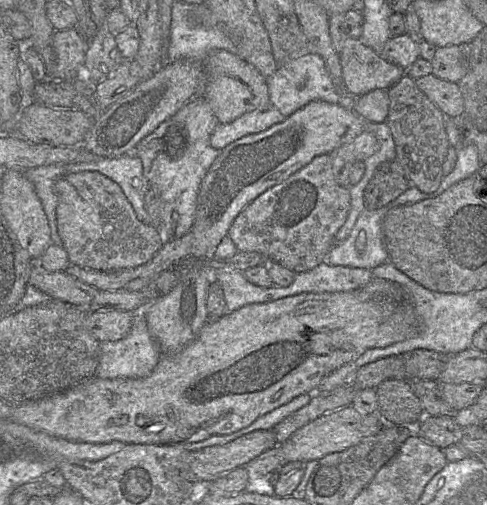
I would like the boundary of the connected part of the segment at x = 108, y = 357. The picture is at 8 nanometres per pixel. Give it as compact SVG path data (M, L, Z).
M136 313L128 335L118 341L100 342L100 358L95 375L101 379L148 377L161 358L158 342L148 331L141 313Z

